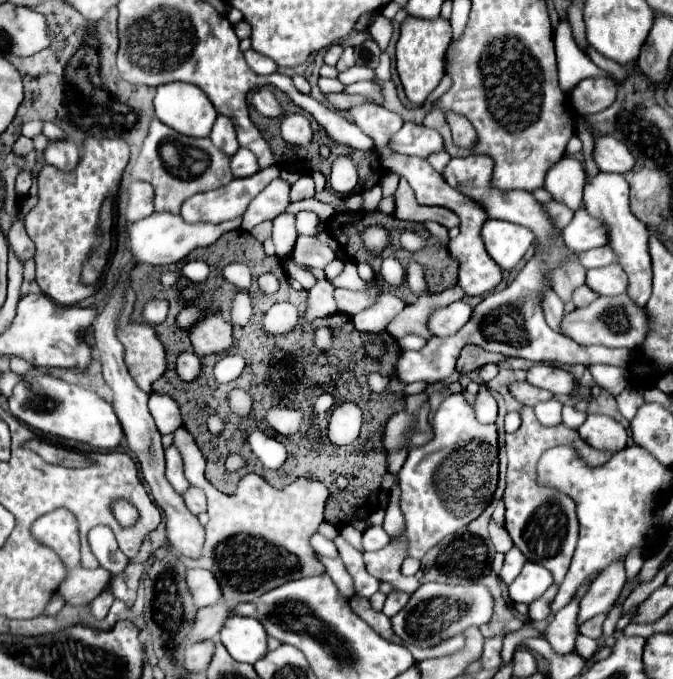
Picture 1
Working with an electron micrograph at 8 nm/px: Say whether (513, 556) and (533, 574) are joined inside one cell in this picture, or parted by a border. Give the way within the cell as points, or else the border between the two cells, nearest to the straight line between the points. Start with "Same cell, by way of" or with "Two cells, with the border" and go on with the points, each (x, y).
Two cells, with the border (507, 584), (512, 583), (518, 577), (518, 574), (520, 574), (522, 568), (524, 567), (524, 564), (527, 561)

